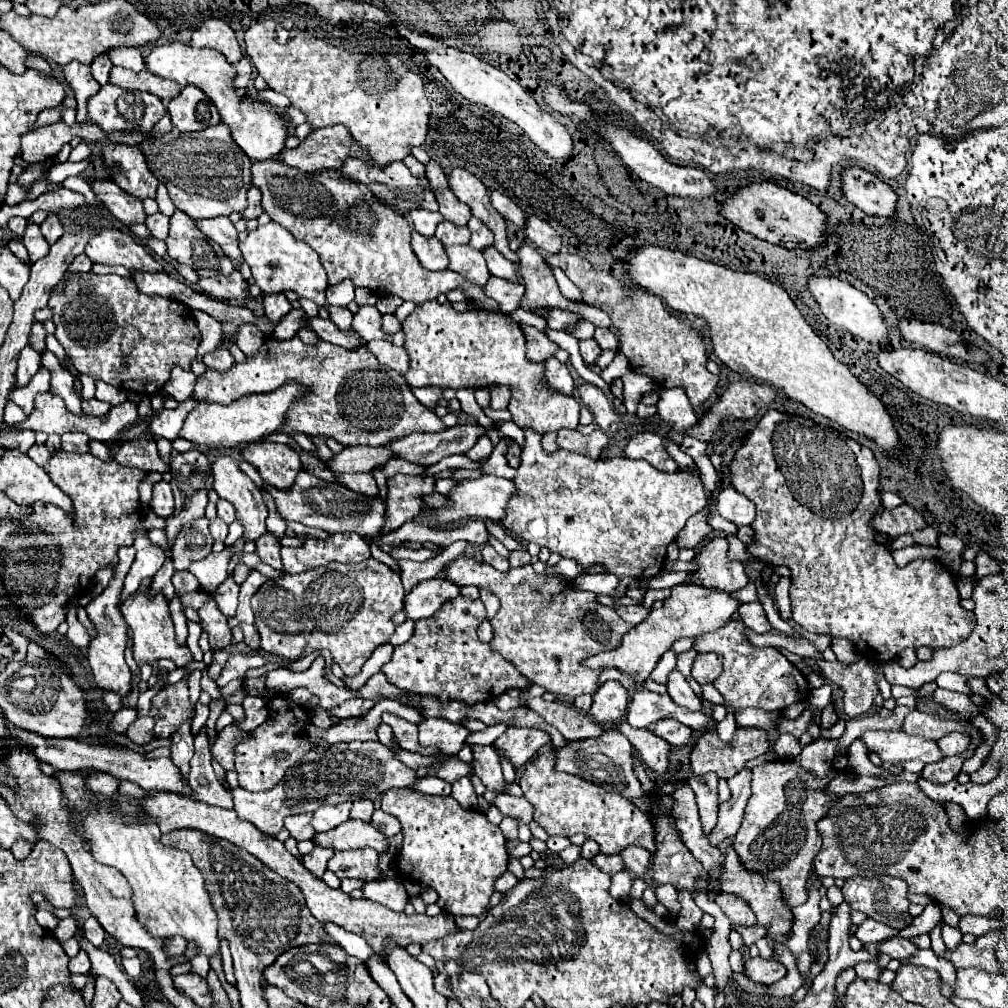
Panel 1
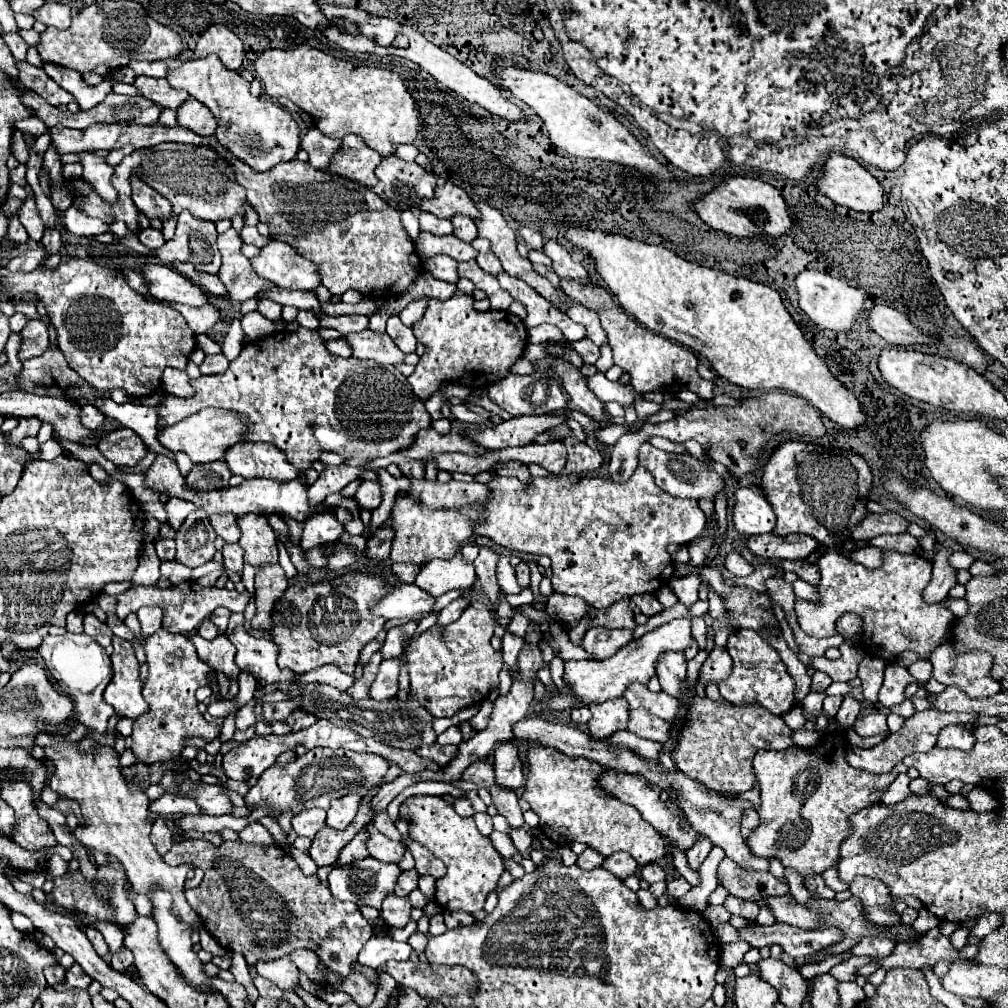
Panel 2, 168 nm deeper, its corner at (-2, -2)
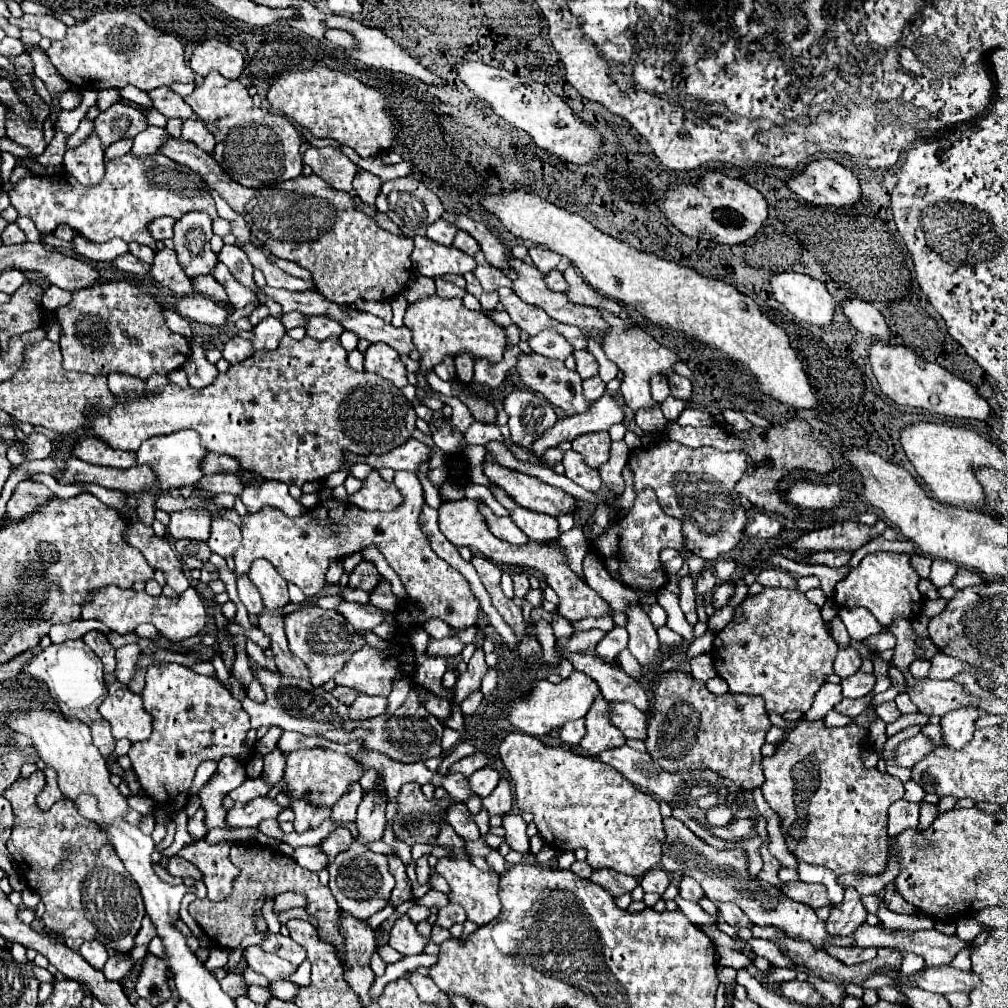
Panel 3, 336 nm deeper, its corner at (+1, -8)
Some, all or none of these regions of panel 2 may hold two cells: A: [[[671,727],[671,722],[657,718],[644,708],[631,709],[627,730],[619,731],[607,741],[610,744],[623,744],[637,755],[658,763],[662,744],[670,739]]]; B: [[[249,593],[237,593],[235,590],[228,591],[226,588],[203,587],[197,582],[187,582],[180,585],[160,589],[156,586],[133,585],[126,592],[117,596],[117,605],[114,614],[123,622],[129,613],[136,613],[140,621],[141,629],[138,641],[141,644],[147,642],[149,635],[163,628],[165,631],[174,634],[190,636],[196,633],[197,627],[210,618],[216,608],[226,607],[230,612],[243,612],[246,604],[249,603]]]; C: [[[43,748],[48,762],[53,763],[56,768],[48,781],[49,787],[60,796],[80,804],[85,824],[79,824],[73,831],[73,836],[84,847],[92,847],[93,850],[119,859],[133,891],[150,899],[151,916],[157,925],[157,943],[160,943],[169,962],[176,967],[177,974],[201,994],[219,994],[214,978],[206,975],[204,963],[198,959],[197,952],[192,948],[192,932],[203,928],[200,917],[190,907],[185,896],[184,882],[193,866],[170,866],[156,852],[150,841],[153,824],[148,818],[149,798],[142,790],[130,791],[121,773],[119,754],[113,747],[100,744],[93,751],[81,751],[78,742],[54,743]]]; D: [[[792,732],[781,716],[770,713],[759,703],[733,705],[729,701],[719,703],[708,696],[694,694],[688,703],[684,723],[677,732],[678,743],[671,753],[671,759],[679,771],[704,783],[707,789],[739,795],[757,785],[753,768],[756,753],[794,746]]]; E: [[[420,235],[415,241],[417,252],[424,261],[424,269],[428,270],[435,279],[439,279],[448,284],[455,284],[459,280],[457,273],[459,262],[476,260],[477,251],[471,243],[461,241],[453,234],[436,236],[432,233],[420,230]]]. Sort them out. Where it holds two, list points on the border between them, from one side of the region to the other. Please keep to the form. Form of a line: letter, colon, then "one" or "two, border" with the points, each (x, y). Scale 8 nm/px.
A: two, border (626, 730), (644, 738), (661, 744)
B: two, border (135, 612), (144, 605), (156, 606), (162, 612), (162, 627)
C: two, border (147, 895), (147, 891), (155, 883), (165, 888), (172, 898), (172, 910), (193, 931)
D: one
E: two, border (425, 260), (436, 254), (445, 254), (458, 262)

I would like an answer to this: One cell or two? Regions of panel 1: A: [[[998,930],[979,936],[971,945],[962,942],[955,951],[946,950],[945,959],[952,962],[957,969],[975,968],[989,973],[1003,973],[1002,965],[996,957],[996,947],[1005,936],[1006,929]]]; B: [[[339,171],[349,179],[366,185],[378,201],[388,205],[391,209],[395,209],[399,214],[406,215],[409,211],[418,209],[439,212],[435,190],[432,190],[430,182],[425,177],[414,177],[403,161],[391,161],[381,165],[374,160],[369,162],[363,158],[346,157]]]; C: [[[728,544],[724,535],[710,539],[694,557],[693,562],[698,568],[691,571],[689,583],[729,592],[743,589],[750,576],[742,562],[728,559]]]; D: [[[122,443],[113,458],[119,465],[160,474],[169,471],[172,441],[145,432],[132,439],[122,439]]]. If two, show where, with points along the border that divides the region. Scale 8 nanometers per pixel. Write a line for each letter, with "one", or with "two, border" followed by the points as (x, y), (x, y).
A: one
B: one
C: one
D: two, border (153, 436), (152, 438), (158, 453), (168, 462)

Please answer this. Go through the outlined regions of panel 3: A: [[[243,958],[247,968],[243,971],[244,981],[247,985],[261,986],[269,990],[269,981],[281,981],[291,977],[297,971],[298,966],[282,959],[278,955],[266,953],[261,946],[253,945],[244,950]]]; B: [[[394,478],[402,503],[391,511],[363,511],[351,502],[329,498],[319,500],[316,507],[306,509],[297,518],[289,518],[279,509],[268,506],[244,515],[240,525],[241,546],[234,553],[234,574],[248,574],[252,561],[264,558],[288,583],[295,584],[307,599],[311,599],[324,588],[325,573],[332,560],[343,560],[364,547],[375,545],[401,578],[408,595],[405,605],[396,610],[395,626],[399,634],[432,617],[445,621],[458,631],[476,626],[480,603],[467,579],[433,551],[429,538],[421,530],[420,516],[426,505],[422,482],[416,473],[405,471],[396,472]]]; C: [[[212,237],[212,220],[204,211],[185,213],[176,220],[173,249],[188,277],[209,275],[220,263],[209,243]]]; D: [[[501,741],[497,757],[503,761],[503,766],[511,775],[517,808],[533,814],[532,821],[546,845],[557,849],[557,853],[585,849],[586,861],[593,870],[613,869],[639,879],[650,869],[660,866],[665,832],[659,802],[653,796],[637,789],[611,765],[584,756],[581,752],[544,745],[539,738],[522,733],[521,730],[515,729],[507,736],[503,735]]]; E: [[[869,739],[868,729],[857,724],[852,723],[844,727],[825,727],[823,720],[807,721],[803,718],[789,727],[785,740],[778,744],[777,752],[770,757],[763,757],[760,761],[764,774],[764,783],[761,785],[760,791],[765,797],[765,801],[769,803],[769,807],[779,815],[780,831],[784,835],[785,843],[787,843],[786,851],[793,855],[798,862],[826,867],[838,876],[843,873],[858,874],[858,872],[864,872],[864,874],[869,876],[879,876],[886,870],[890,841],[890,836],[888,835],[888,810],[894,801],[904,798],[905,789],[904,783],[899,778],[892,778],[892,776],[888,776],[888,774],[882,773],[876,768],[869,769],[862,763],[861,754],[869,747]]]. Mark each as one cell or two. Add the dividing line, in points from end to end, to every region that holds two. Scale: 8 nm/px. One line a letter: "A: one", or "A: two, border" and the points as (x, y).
A: two, border (247, 967), (262, 974), (269, 980)
B: one
C: one
D: one
E: one

